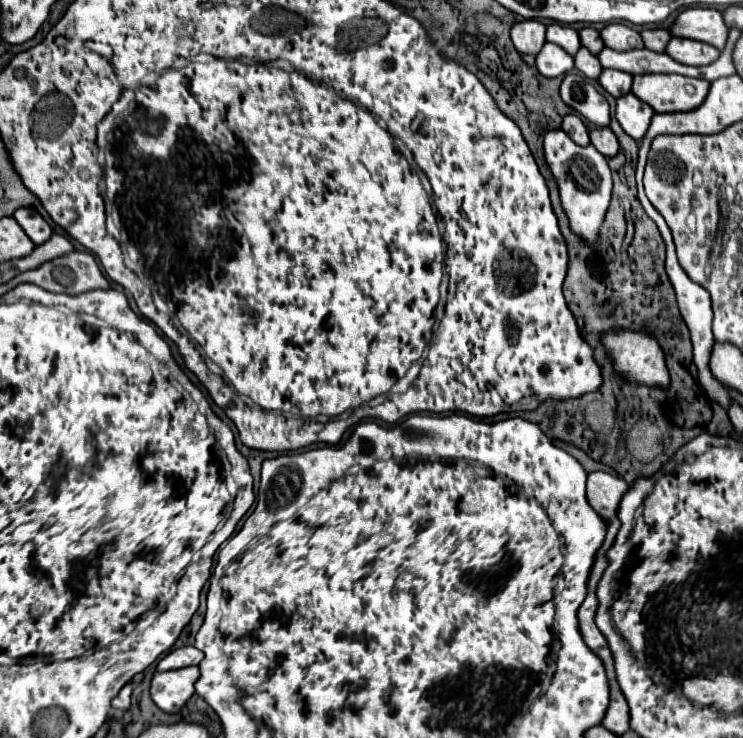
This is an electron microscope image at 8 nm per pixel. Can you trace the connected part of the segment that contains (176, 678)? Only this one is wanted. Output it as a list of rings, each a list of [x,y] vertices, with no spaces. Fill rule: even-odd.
[[[198,666],[180,668],[172,672],[156,672],[150,686],[150,696],[154,704],[170,714],[180,712],[180,708],[194,694],[194,684],[200,676]]]

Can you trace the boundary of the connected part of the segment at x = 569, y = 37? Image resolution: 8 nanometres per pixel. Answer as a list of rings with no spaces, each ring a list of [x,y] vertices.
[[[550,24],[548,32],[546,32],[546,40],[558,44],[560,48],[564,48],[570,56],[574,56],[580,50],[580,36],[574,28],[570,26],[562,26],[562,24]]]

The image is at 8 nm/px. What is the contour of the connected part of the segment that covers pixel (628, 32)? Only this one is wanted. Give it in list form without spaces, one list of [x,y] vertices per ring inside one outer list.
[[[608,24],[602,32],[602,40],[608,48],[614,50],[634,50],[634,48],[644,48],[644,42],[640,34],[624,24]]]

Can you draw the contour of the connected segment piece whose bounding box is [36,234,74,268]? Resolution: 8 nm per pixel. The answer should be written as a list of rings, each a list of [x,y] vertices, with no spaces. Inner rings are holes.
[[[52,234],[52,238],[40,246],[36,246],[36,268],[42,266],[44,262],[50,262],[54,258],[60,258],[68,252],[72,252],[74,246],[70,244],[70,240],[62,234]]]

